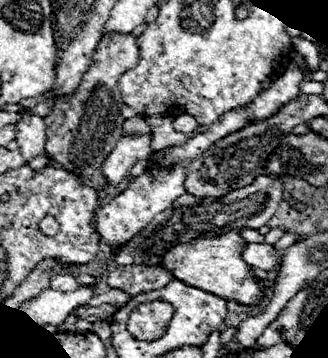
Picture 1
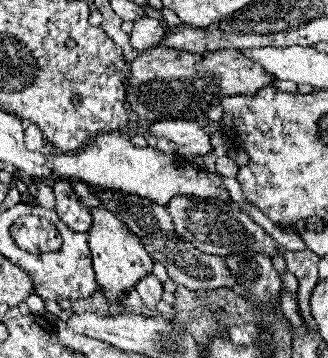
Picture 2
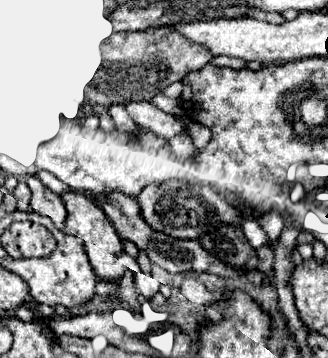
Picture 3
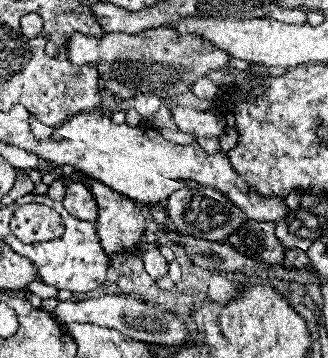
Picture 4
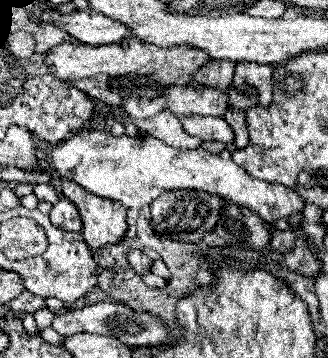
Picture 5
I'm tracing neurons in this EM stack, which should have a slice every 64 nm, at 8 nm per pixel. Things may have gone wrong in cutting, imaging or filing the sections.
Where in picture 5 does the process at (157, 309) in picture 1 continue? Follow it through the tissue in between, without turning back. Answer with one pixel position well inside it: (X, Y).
(19, 239)

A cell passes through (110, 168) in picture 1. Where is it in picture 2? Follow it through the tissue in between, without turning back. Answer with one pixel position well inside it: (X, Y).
(192, 141)

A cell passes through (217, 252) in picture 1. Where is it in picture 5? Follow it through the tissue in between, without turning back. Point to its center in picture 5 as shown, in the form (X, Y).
(104, 221)

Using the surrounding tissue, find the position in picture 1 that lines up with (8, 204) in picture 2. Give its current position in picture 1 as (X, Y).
(109, 335)

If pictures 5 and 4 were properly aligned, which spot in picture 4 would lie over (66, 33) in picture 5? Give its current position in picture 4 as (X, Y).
(76, 18)

